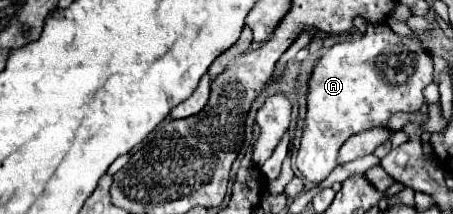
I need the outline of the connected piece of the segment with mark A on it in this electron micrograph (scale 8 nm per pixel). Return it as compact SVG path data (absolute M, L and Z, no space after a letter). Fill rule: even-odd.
M369 25L365 35L349 41L335 43L327 53L323 53L309 77L309 93L307 93L307 117L305 127L297 151L297 169L305 179L313 183L321 183L327 175L337 167L337 153L341 145L355 133L385 127L387 119L393 113L415 113L423 105L423 89L433 81L433 59L431 55L421 51L421 43L425 43L427 33L415 33L413 39L401 37L389 29L389 25Z

